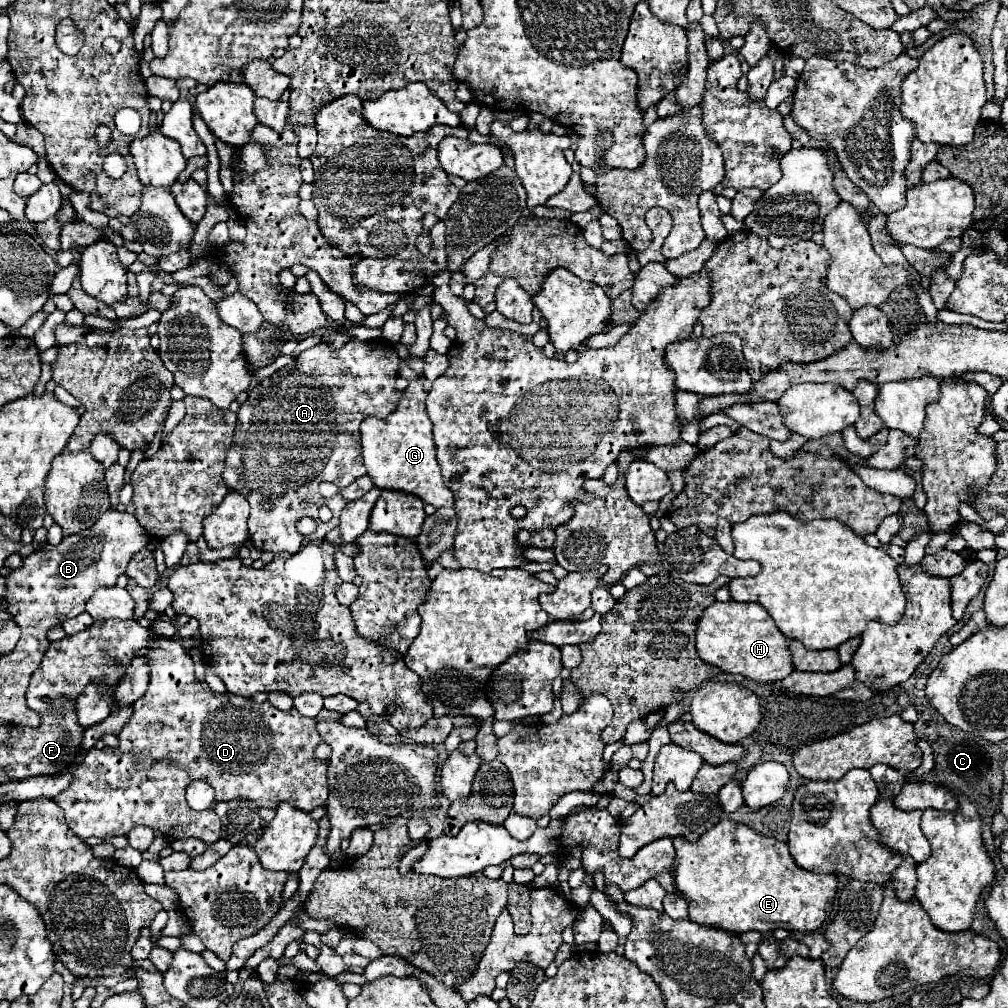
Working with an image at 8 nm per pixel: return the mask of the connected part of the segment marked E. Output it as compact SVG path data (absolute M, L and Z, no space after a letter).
M733 820L717 822L697 842L687 842L683 836L675 836L673 846L677 850L673 864L675 886L677 892L687 898L689 918L697 924L707 924L735 934L749 930L769 932L777 928L808 934L821 928L827 918L827 910L837 894L837 874L817 874L799 868L791 858L785 842L763 836L753 828Z

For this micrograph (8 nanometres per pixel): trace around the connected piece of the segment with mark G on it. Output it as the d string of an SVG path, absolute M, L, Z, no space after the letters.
M415 380L403 392L397 410L389 416L389 420L379 420L371 416L361 424L363 464L373 484L381 490L409 492L419 496L425 504L433 504L435 508L453 506L453 494L443 484L441 470L435 460L435 442L433 442L431 422L425 410L425 398L427 392Z

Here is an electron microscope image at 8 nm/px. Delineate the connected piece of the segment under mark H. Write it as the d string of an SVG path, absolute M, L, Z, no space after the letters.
M713 602L703 610L697 622L697 654L703 662L719 666L731 674L743 674L757 682L783 680L793 672L787 638L777 630L773 618L761 604L745 602Z

